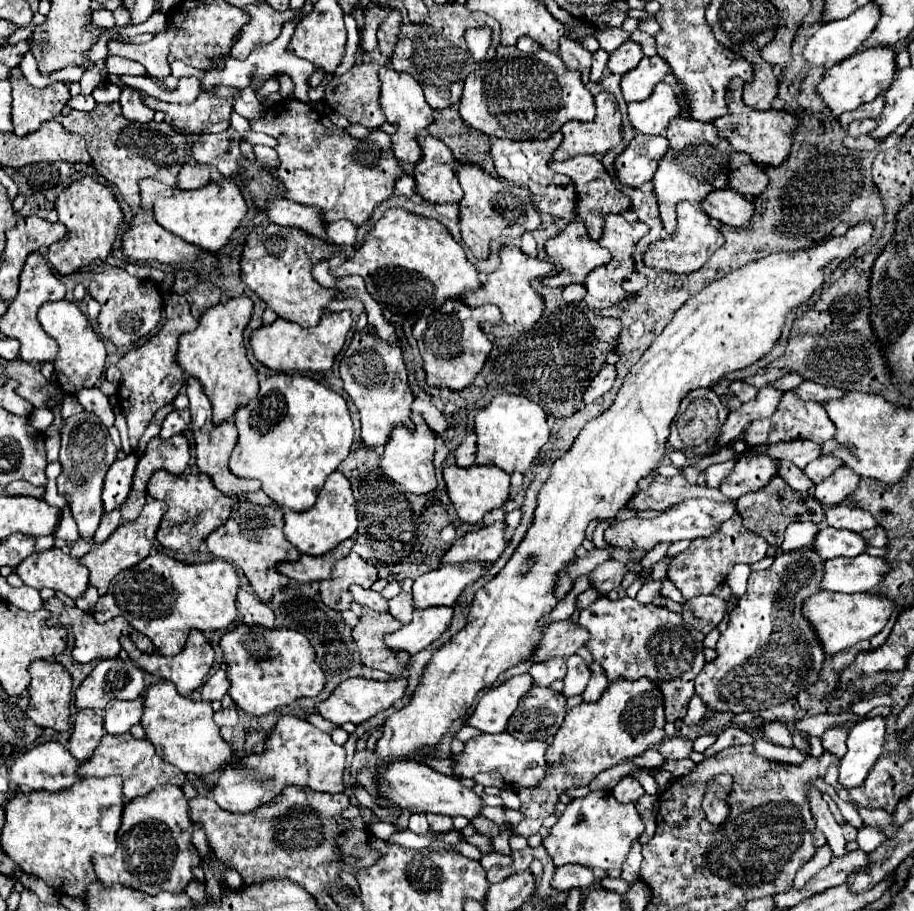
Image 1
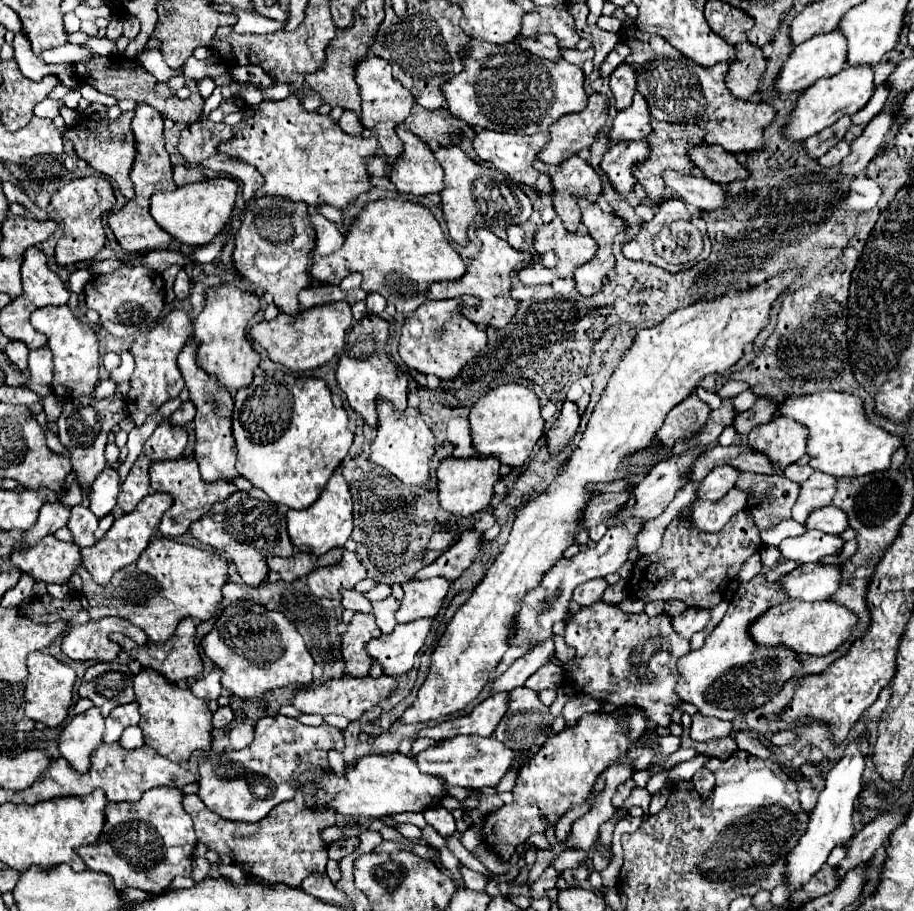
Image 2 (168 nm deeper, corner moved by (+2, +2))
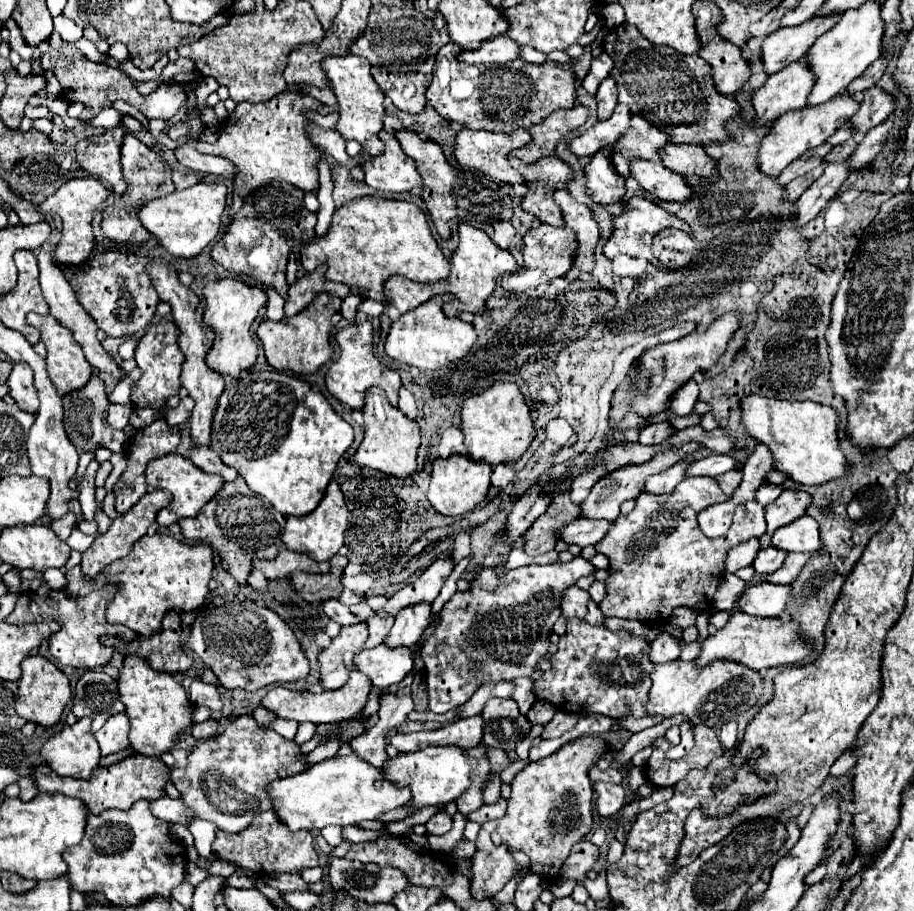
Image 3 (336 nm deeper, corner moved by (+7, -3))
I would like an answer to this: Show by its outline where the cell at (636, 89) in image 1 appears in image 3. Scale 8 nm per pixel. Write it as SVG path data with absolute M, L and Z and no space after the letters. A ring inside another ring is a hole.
M613 77L603 79L603 83L599 85L599 89L595 93L595 99L597 99L597 119L599 121L609 119L617 105L617 85L615 85Z

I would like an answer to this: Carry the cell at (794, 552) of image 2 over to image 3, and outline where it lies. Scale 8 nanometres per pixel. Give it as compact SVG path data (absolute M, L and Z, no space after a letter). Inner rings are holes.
M767 547L767 549L759 549L759 553L757 553L757 557L755 557L755 561L753 561L751 565L753 565L755 573L759 573L759 575L767 575L767 573L777 571L777 569L783 565L785 557L787 557L785 551Z

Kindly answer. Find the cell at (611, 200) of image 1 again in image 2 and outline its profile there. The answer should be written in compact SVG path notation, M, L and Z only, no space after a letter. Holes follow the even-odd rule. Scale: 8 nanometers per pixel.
M570 156L568 160L556 166L534 160L534 168L552 178L552 184L554 184L552 200L554 200L556 214L562 218L564 226L570 232L576 232L582 220L578 200L586 198L590 202L596 202L602 196L600 176L580 156Z

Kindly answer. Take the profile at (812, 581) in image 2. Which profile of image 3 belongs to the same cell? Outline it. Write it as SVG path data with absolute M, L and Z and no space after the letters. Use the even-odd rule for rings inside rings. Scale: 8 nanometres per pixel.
M753 583L741 593L737 609L753 617L777 617L785 611L789 597L791 597L789 585Z

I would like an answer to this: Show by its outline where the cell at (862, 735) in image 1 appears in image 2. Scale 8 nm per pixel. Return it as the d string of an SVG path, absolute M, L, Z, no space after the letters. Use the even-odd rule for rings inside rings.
M868 732L860 734L854 742L850 742L844 750L844 756L838 760L838 764L832 768L832 772L826 776L826 788L820 792L818 796L818 804L810 814L810 824L806 834L798 840L796 848L790 850L788 854L788 866L784 870L786 874L786 884L790 888L790 892L802 888L810 876L814 876L822 864L826 862L828 854L832 852L832 848L842 846L846 842L850 842L850 838L854 836L854 824L852 824L852 814L854 814L854 806L858 800L858 794L862 792L862 774L866 768L866 756L862 754L860 746L868 742Z

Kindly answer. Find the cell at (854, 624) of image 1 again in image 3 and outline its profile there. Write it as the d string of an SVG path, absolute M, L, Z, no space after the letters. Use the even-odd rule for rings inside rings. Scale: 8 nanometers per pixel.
M731 611L729 621L721 629L717 629L713 637L709 635L701 643L701 653L697 655L695 661L699 667L709 665L711 661L733 661L749 669L763 671L769 667L803 661L809 655L811 655L811 643L801 637L797 623L781 621L781 619L761 619L739 611Z

